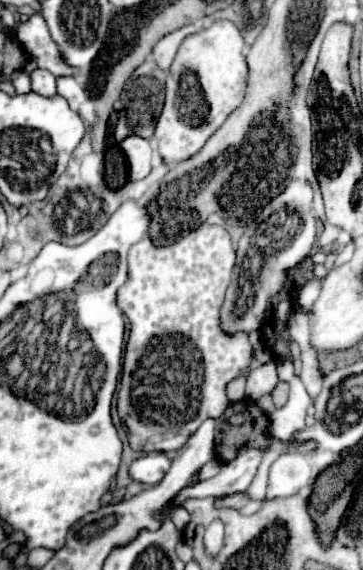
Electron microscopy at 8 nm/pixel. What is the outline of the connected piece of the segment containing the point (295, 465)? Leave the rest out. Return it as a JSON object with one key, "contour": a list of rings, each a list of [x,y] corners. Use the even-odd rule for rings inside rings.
{"contour":[[[288,453],[278,457],[270,467],[268,499],[290,497],[312,483],[312,467],[300,453]]]}

